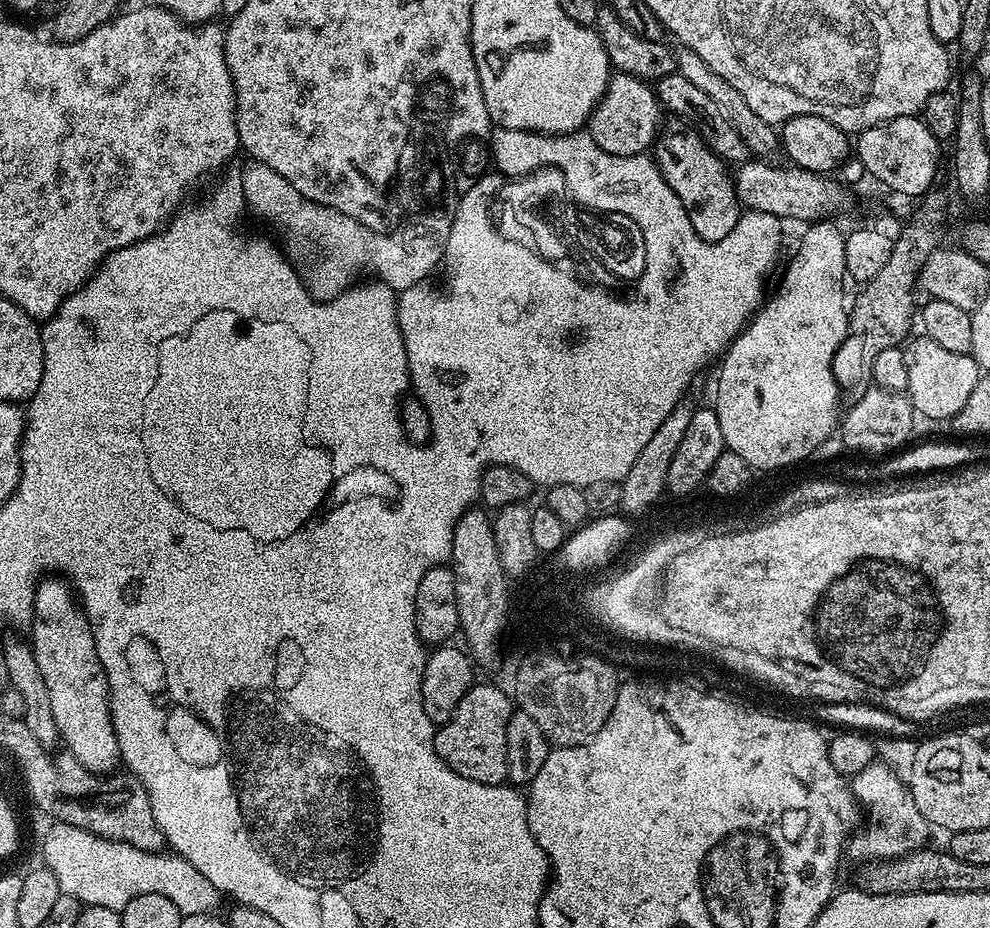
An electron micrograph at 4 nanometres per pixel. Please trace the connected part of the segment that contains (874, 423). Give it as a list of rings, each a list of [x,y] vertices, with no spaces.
[[[869,387],[864,397],[843,413],[838,424],[838,437],[852,454],[865,452],[868,458],[880,458],[895,453],[909,443],[912,436],[912,423],[918,420],[918,413],[912,401],[903,392],[887,392],[885,388]]]

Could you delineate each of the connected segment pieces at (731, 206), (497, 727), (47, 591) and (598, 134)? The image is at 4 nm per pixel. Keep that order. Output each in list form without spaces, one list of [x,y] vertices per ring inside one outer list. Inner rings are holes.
[[[699,131],[672,132],[663,140],[664,137],[659,141],[658,148],[665,152],[664,160],[668,164],[659,165],[661,174],[666,178],[670,190],[678,194],[690,218],[690,226],[694,226],[694,234],[706,242],[717,244],[726,238],[726,234],[730,234],[730,230],[734,230],[742,215],[733,173],[726,167],[725,161],[708,149],[708,143]]]
[[[473,683],[458,702],[452,717],[435,729],[432,741],[437,754],[462,778],[483,784],[508,780],[508,724],[514,715],[514,700],[496,684]]]
[[[64,578],[41,579],[40,583],[36,586],[36,598],[32,601],[30,619],[32,619],[32,637],[30,637],[32,653],[38,662],[38,670],[42,670],[42,678],[46,678],[46,690],[50,690],[50,707],[54,710],[54,722],[56,723],[56,729],[60,731],[60,740],[62,744],[65,744],[63,747],[68,754],[76,758],[86,770],[93,774],[101,774],[100,772],[110,771],[115,764],[119,765],[121,763],[121,759],[118,738],[116,737],[114,722],[112,721],[112,700],[108,696],[108,679],[104,673],[102,662],[98,658],[98,650],[94,646],[94,638],[92,637],[91,628],[88,626],[88,619],[84,616],[83,607],[71,583]]]
[[[613,71],[608,77],[608,85],[588,116],[586,134],[606,154],[619,156],[639,156],[649,151],[648,147],[658,140],[656,131],[660,128],[662,105],[656,93],[645,81],[625,72]]]

